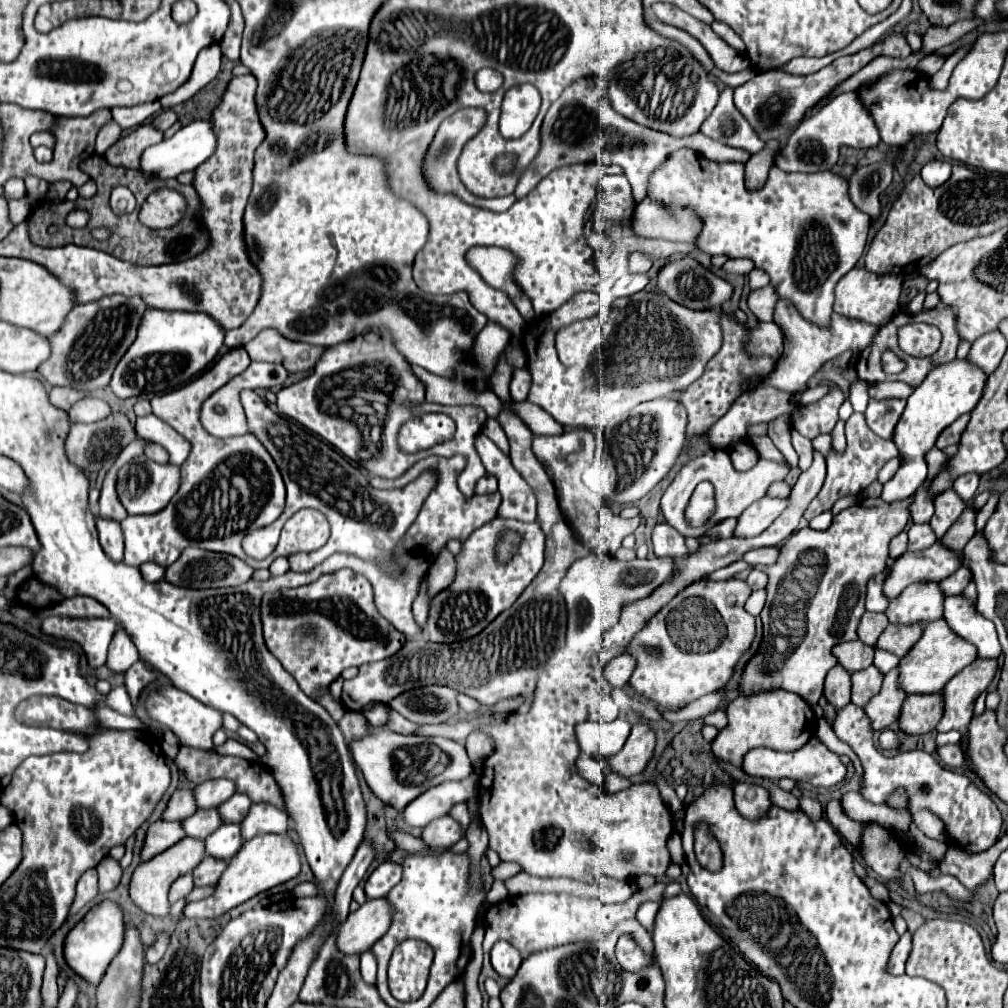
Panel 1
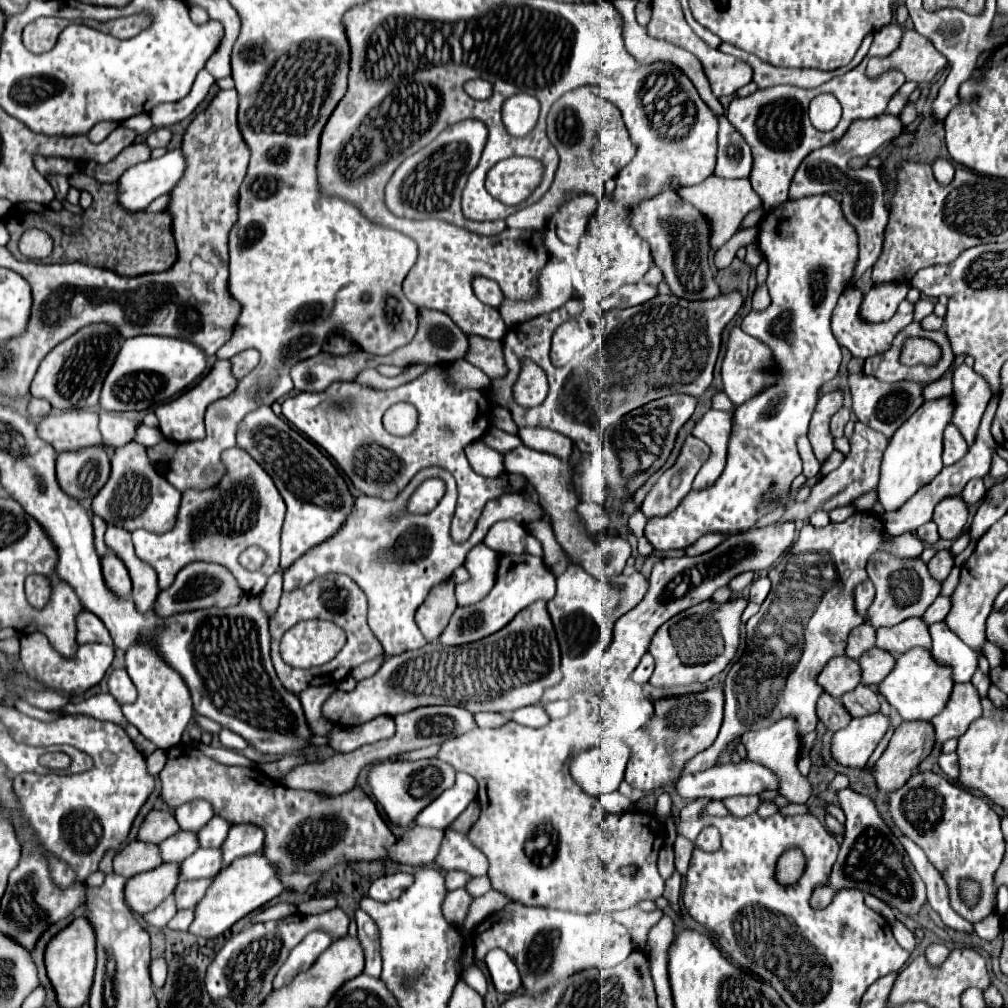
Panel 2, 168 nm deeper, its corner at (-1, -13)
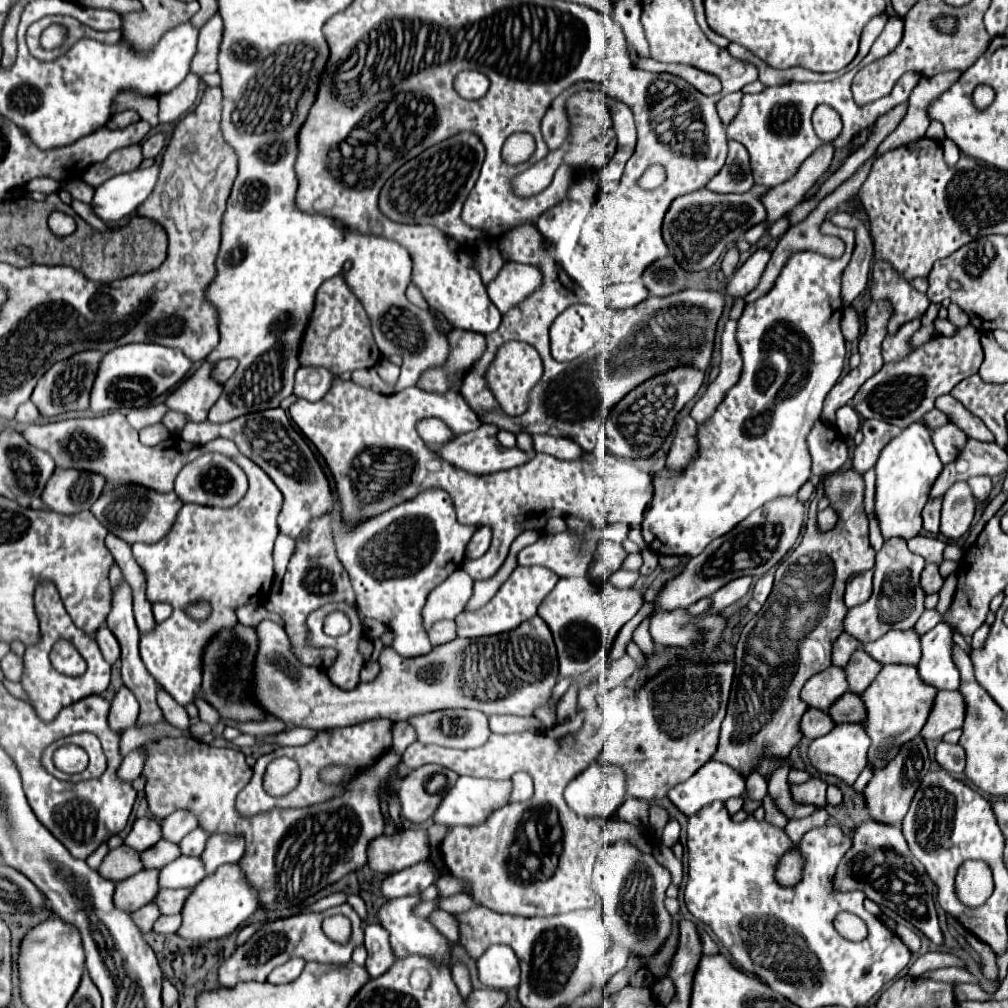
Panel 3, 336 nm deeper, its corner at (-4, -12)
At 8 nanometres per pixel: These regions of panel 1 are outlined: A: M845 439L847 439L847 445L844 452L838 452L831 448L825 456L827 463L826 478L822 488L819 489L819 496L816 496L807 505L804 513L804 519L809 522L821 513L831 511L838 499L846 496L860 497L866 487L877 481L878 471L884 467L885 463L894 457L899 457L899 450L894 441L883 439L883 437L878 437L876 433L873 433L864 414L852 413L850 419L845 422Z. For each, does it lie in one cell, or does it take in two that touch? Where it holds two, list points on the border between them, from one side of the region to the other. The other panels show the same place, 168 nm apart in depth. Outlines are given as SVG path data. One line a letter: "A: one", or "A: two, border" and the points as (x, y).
A: one

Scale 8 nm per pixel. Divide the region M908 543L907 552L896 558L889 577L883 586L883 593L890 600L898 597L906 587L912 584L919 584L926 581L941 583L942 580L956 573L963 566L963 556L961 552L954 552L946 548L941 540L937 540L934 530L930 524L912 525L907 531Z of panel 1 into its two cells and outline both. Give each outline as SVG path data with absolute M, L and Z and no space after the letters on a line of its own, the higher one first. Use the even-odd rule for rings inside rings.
M930 524L912 525L907 531L907 536L907 552L923 551L937 541L936 534Z
M941 540L917 552L905 552L896 558L883 593L890 600L898 597L906 587L926 581L941 583L963 566L961 552L946 548Z

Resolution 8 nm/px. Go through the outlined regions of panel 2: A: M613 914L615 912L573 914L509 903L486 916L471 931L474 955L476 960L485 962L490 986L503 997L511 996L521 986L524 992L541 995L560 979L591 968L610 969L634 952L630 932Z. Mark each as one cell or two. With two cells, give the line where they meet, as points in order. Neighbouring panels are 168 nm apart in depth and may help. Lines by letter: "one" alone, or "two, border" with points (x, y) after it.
A: two, border (484, 960), (484, 956), (491, 949), (495, 947), (502, 949), (516, 966), (522, 985)

